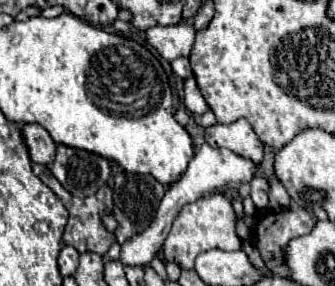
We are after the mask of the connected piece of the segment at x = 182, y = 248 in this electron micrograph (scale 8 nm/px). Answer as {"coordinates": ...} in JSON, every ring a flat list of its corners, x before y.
{"coordinates":[[212,194,208,198,200,198,180,210,174,218,172,230,164,242,164,256,168,262,176,262,182,268,194,268,194,260,204,250,240,250,240,238,236,236,236,214,230,200,224,194]]}

